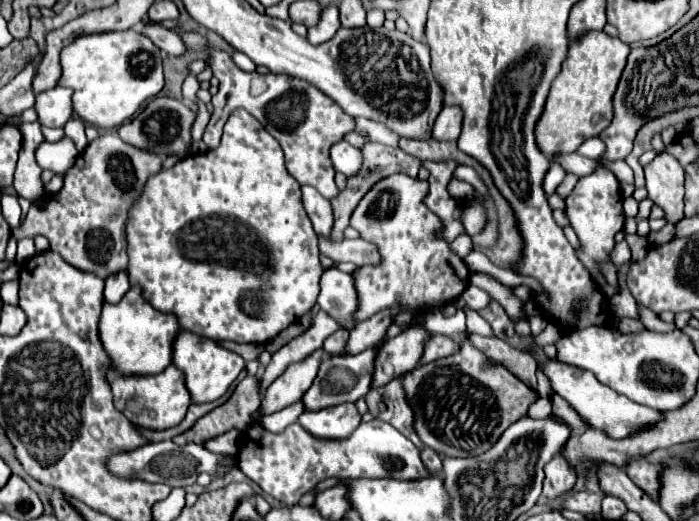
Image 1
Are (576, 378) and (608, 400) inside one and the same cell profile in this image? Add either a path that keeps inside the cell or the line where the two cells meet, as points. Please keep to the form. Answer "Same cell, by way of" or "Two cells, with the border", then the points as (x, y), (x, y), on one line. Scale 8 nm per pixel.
Same cell, by way of (584, 401)

